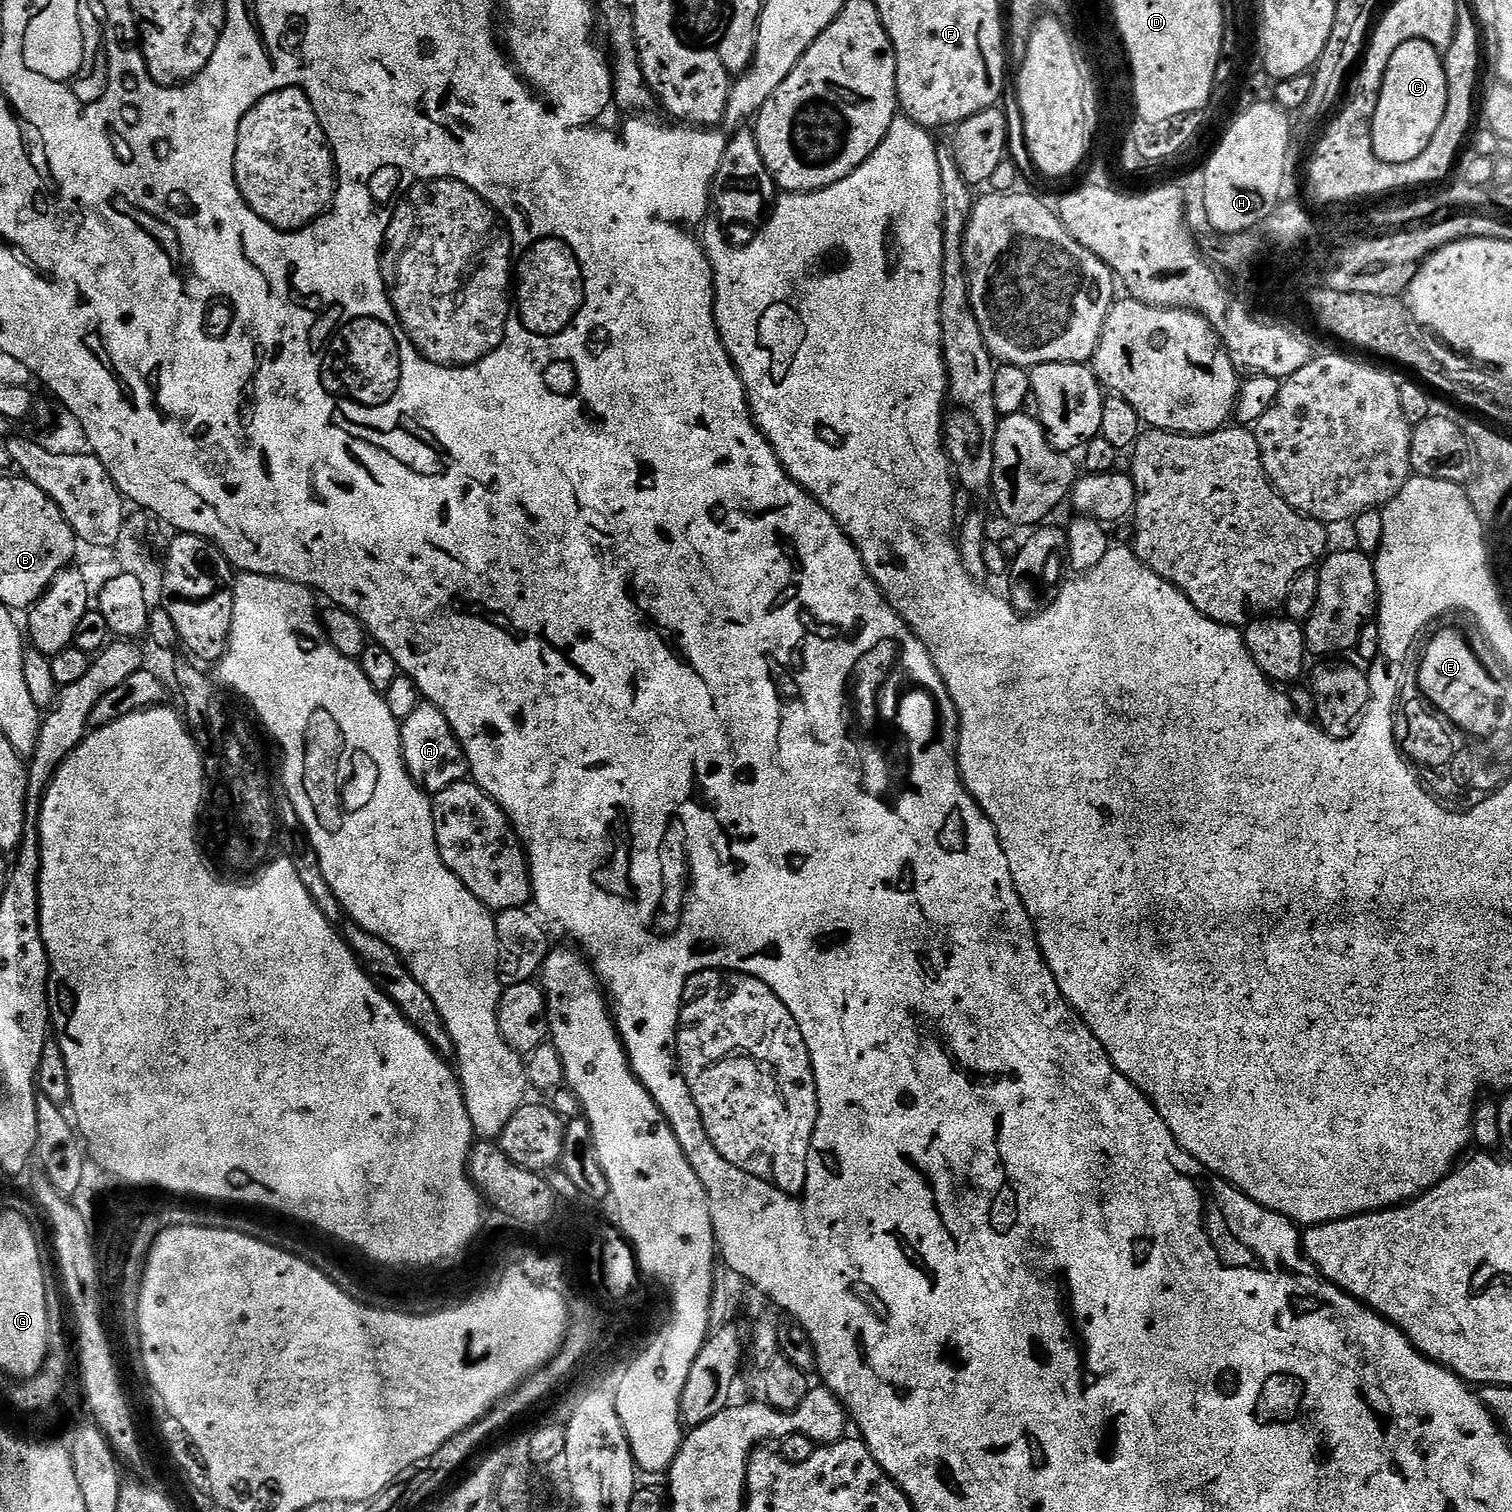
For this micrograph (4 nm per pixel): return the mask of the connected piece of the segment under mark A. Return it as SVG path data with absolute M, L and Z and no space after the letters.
M421 702L410 714L410 718L403 720L400 726L404 761L412 781L420 785L425 792L435 794L446 790L450 786L461 783L469 775L468 759L442 710L438 710L427 702Z

